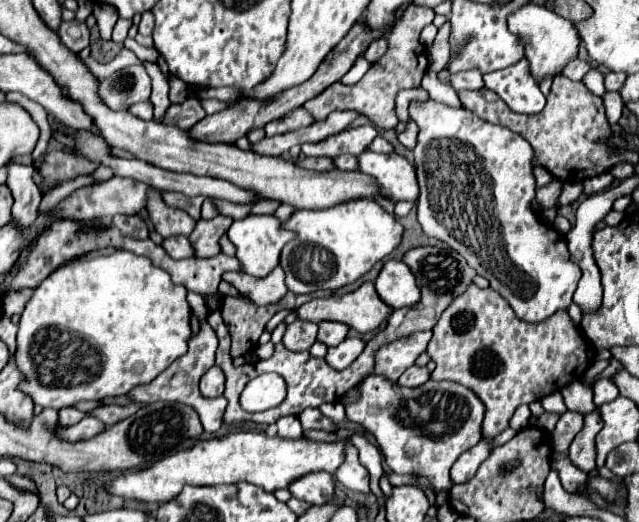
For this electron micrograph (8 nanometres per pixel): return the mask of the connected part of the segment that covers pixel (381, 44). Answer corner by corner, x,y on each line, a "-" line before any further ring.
381,37
376,41
373,41
368,46
368,49
365,51
364,56
365,58
371,63
375,63
386,53
388,49
388,41
385,37

